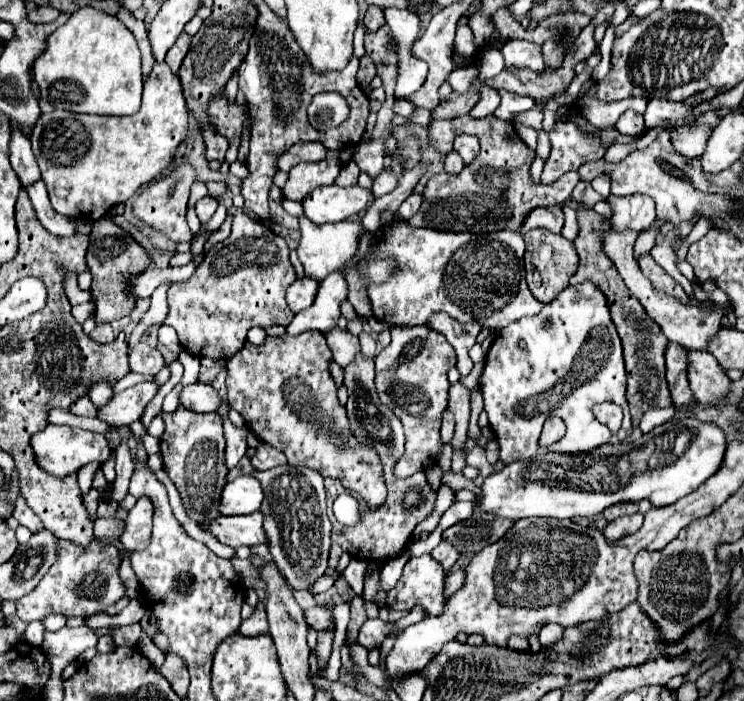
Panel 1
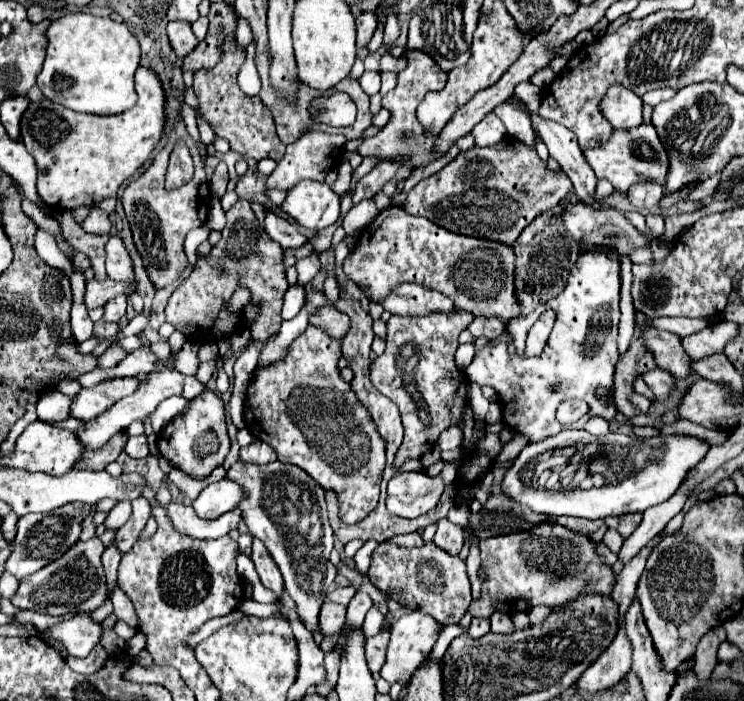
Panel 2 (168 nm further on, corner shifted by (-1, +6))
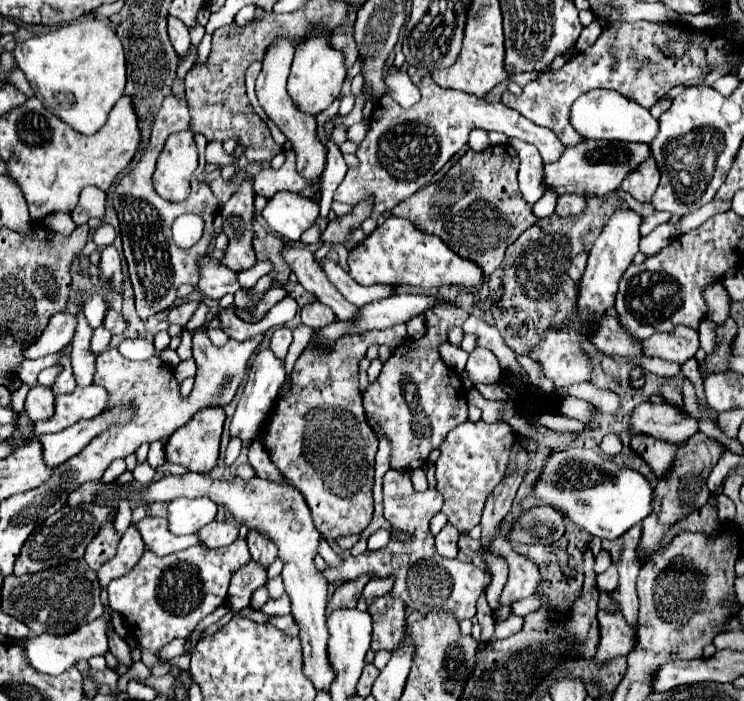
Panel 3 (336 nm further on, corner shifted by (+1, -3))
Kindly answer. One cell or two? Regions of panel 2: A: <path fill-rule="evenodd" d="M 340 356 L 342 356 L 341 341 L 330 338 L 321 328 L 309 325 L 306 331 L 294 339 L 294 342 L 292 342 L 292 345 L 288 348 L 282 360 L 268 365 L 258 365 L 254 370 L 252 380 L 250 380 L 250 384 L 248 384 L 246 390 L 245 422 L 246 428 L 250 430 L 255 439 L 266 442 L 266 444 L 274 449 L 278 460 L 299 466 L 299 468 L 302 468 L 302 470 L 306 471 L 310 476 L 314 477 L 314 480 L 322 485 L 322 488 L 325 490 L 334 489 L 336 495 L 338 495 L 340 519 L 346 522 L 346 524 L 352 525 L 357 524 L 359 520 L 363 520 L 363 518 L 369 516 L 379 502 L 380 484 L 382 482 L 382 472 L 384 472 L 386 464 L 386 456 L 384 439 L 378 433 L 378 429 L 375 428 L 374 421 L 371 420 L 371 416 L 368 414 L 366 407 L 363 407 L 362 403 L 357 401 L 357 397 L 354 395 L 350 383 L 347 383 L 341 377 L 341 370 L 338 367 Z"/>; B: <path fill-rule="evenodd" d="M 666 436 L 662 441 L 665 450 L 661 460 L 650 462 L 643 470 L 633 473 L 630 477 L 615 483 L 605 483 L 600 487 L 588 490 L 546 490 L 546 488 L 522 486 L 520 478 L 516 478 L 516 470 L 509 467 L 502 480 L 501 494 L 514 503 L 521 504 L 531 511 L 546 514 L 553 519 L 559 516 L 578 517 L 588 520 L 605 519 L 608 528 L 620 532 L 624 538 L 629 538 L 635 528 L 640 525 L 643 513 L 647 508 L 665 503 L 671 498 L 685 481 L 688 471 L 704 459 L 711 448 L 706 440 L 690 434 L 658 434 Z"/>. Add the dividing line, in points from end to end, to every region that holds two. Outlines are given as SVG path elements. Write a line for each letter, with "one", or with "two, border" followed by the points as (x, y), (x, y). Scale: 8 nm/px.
A: one
B: two, border (642, 513), (640, 511), (633, 511), (620, 515), (608, 515), (604, 518)

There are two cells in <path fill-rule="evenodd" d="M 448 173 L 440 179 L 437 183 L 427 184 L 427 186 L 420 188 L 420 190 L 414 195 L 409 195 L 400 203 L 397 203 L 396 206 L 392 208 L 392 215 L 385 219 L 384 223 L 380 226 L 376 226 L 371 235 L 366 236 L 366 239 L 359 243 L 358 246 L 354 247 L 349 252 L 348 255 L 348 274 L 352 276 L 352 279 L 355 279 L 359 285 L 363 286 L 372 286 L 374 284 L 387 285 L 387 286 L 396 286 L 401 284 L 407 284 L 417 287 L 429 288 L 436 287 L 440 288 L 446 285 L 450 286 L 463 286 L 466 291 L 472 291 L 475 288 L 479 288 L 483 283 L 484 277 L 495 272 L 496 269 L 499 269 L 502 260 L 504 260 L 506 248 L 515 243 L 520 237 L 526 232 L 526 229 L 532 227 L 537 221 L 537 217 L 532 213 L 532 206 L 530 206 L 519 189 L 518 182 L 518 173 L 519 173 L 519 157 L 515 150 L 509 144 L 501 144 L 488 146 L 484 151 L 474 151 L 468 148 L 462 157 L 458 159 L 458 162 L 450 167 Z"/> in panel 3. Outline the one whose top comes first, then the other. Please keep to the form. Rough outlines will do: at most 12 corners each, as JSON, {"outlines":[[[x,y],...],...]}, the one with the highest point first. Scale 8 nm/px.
{"outlines":[[[509,144],[468,148],[391,214],[485,277],[537,221]],[[391,215],[348,255],[359,285],[479,288],[478,265]]]}

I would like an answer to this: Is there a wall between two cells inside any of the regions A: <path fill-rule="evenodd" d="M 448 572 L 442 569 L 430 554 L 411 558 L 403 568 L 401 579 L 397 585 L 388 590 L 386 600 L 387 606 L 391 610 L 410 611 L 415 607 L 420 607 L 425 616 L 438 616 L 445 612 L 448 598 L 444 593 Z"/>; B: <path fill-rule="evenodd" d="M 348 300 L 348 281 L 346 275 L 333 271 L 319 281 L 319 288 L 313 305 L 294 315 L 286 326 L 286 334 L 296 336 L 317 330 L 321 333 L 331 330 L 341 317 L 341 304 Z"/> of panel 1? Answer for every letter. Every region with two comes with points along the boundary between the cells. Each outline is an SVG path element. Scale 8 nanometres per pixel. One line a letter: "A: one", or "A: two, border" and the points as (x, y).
A: one
B: one

